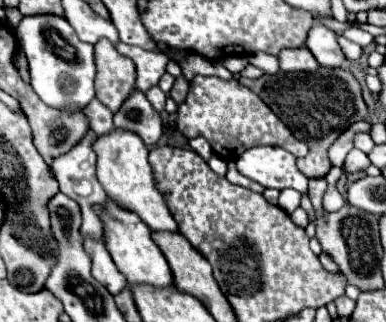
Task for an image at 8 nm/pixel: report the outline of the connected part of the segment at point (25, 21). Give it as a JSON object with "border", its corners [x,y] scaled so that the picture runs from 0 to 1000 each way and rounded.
{"border":[[[62,50],[41,87],[52,155],[78,199],[78,261],[88,286],[140,335],[207,342],[244,304],[244,155],[192,112],[192,87],[161,50]]]}

